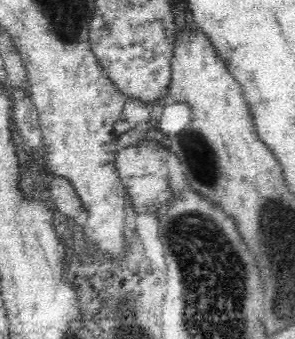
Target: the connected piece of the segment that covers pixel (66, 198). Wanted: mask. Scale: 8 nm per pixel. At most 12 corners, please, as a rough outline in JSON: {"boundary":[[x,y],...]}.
{"boundary":[[55,176],[46,194],[63,218],[84,211],[71,181]]}

